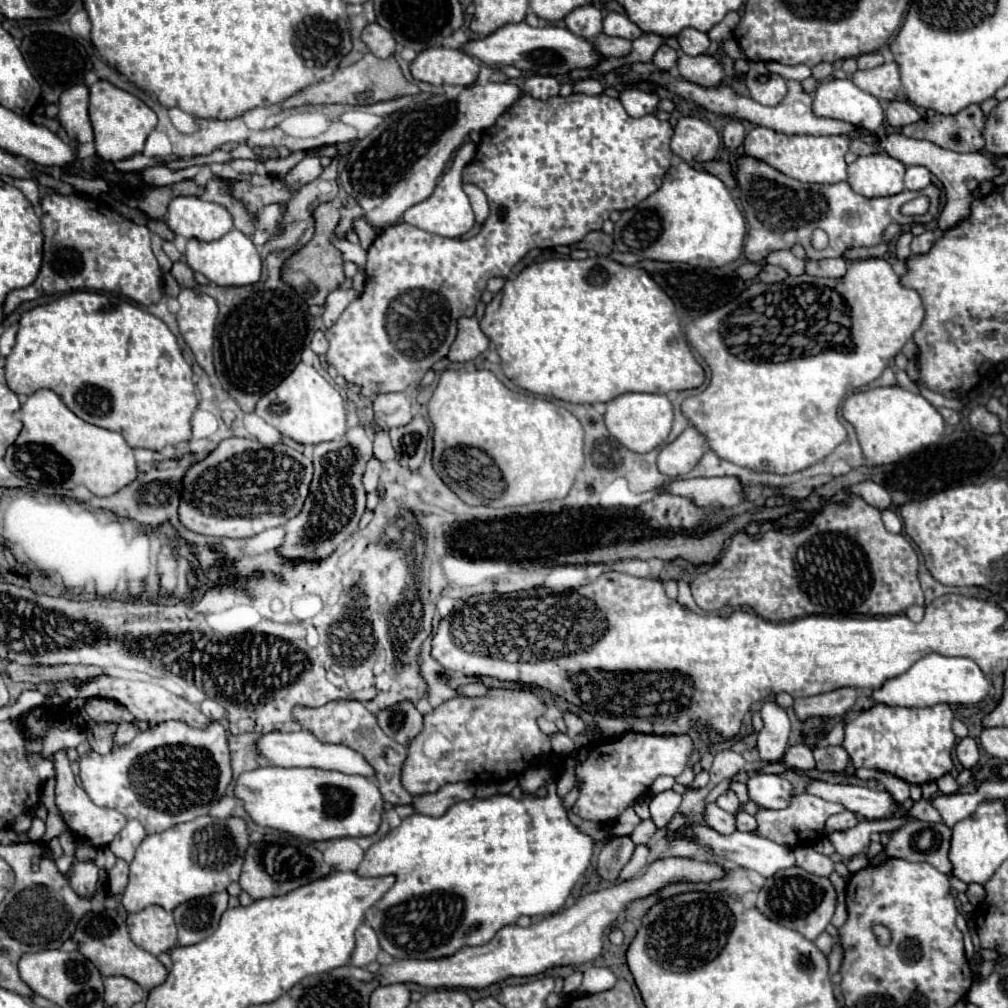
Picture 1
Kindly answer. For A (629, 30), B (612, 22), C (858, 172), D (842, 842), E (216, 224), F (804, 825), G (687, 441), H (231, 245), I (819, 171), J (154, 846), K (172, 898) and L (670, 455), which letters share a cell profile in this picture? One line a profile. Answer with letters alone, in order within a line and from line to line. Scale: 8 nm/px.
A B
C
D
E
F
G L
H
I
J K

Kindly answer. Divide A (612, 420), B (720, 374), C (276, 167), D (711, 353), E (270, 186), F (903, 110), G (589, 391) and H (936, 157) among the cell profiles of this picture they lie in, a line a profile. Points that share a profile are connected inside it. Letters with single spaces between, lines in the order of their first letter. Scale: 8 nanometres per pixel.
A
B D
C
E
F
G
H

